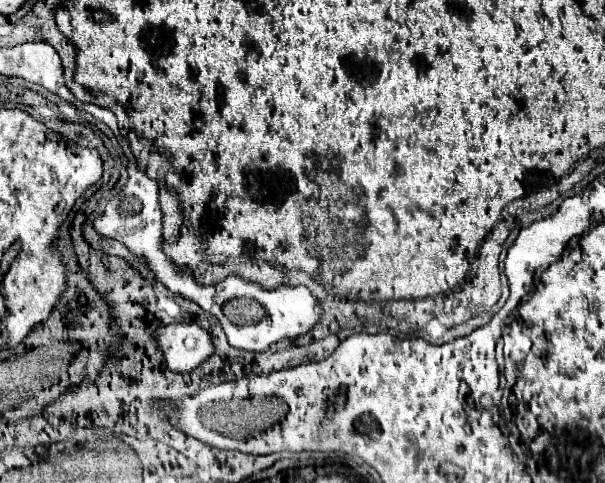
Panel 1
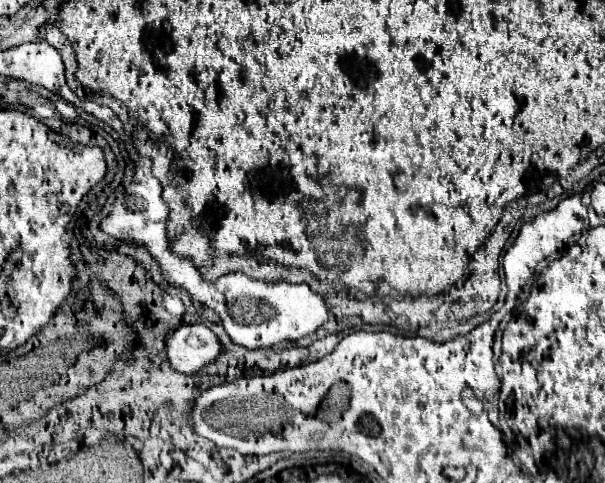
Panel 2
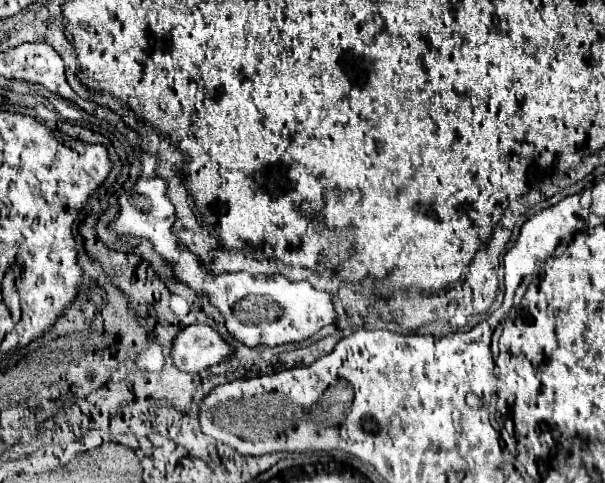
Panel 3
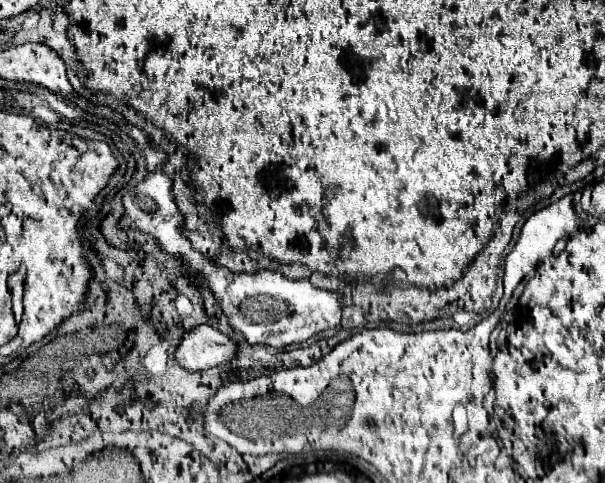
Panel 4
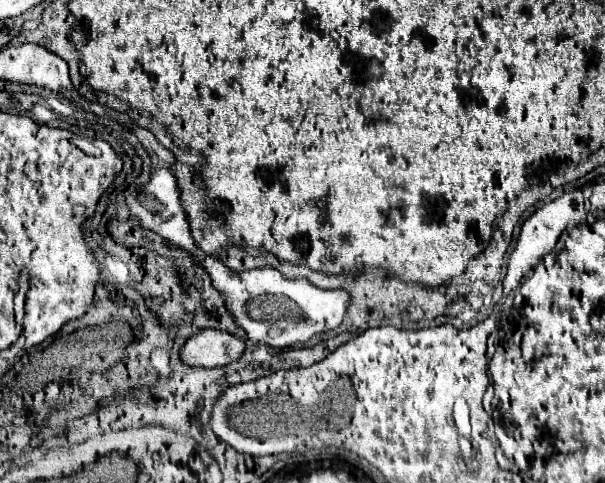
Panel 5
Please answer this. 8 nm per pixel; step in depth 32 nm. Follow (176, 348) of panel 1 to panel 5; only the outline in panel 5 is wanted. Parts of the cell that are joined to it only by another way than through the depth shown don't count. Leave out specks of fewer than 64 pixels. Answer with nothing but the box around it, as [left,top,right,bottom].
[182,330,246,366]

